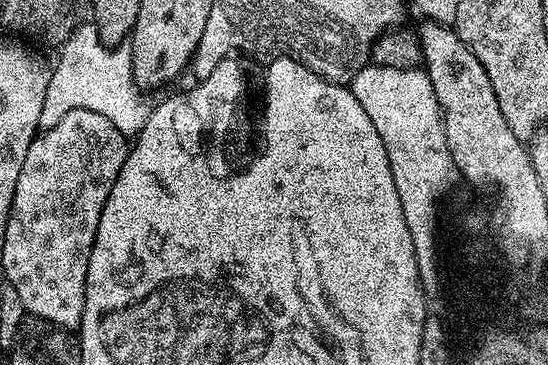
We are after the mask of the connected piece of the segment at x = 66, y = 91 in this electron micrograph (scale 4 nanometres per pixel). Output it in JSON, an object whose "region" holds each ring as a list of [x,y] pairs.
{"region":[[[91,20],[84,26],[76,25],[62,43],[63,51],[53,62],[49,88],[45,92],[45,104],[41,104],[40,131],[53,128],[69,112],[88,110],[105,116],[125,136],[138,134],[150,116],[153,106],[139,93],[141,87],[135,82],[131,47],[127,44],[106,46],[98,38],[98,30]]]}

